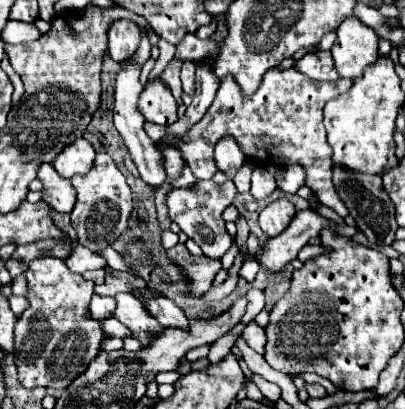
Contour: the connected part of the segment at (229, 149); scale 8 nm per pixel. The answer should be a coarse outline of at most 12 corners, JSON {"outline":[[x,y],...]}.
{"outline":[[232,137],[216,145],[216,167],[230,179],[244,165]]}

